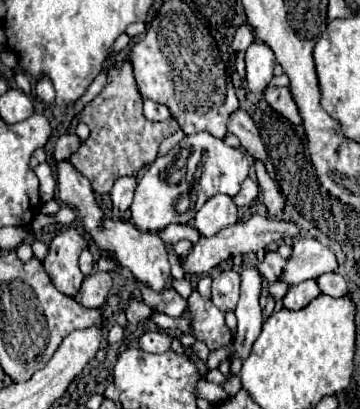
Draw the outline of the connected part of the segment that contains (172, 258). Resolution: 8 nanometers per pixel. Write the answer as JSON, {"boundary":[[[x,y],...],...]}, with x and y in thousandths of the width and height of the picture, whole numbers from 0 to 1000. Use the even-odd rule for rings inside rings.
{"boundary":[[[467,599],[461,604],[461,611],[467,616],[467,633],[475,650],[478,677],[492,685],[508,682],[514,677],[514,667],[506,658],[506,650],[500,650],[492,628],[486,626],[489,621],[483,616],[478,599]]]}

